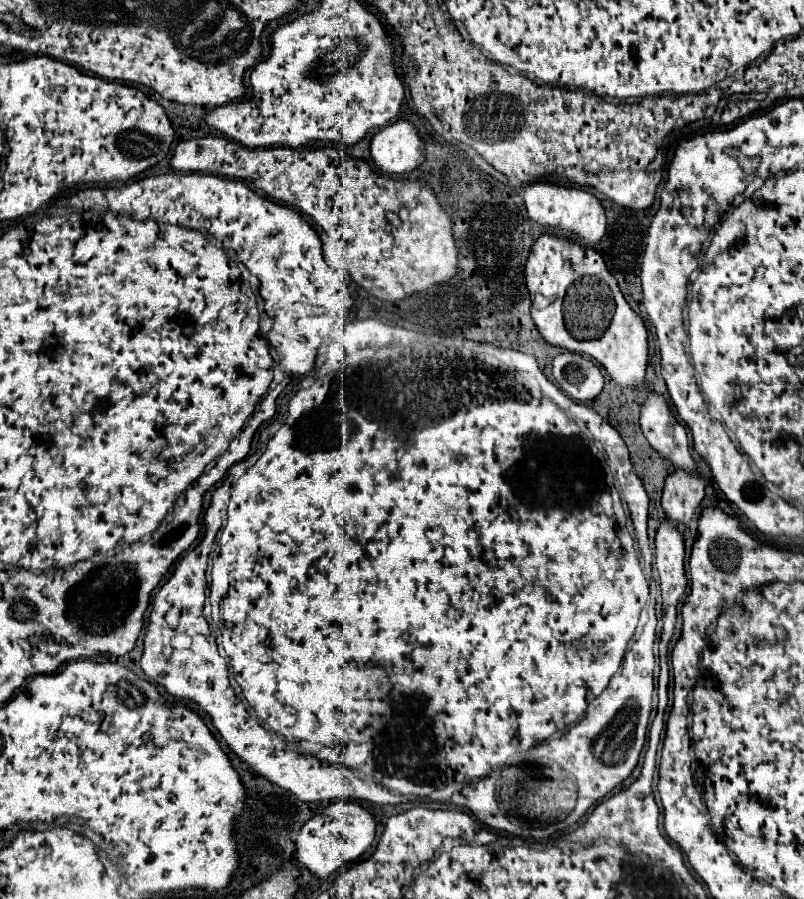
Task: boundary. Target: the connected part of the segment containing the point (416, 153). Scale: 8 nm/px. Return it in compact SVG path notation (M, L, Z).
M397 120L373 136L371 156L381 172L391 176L407 174L423 164L425 142L413 122Z

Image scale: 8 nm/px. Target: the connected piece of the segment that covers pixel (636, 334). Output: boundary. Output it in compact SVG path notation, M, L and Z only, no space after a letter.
M541 234L525 264L525 284L531 296L543 294L547 298L557 298L545 308L531 310L537 330L549 344L591 356L621 386L637 386L645 380L645 324L623 298L617 280L595 248L581 246L579 242L559 238L555 234Z

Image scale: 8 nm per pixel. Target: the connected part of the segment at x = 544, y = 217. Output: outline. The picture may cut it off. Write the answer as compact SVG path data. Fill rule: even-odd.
M533 182L523 190L529 218L547 228L565 228L583 244L595 244L605 234L605 210L601 200L581 188L565 188L551 182Z

